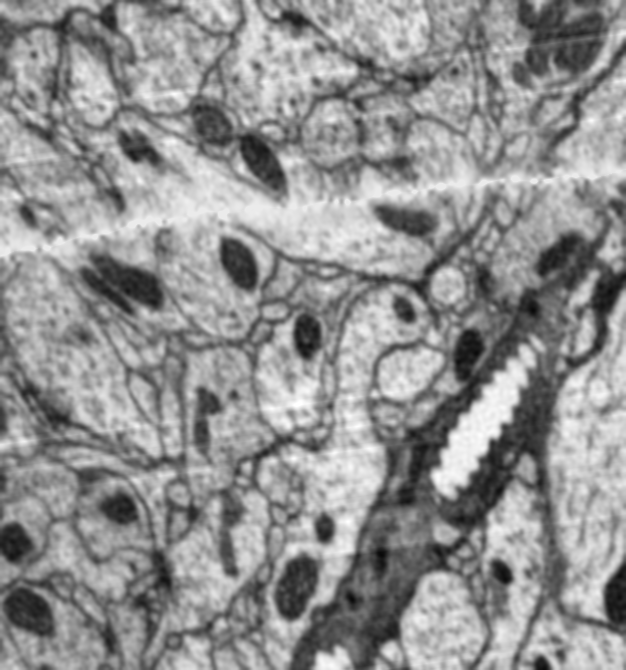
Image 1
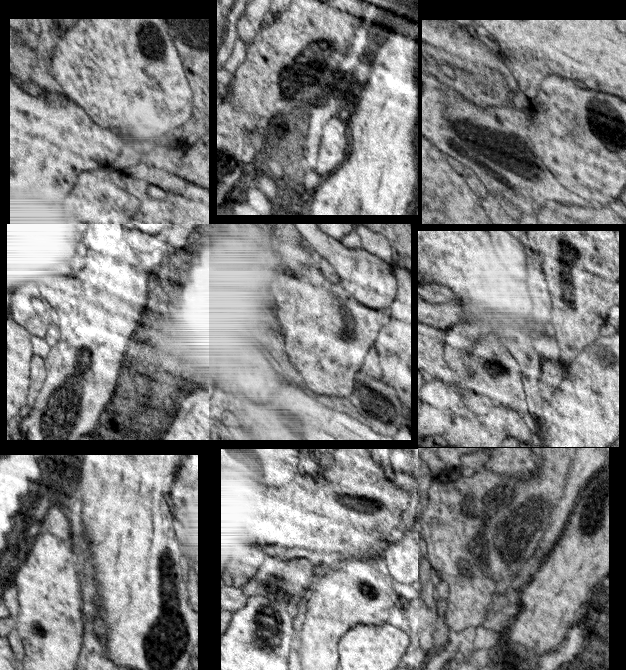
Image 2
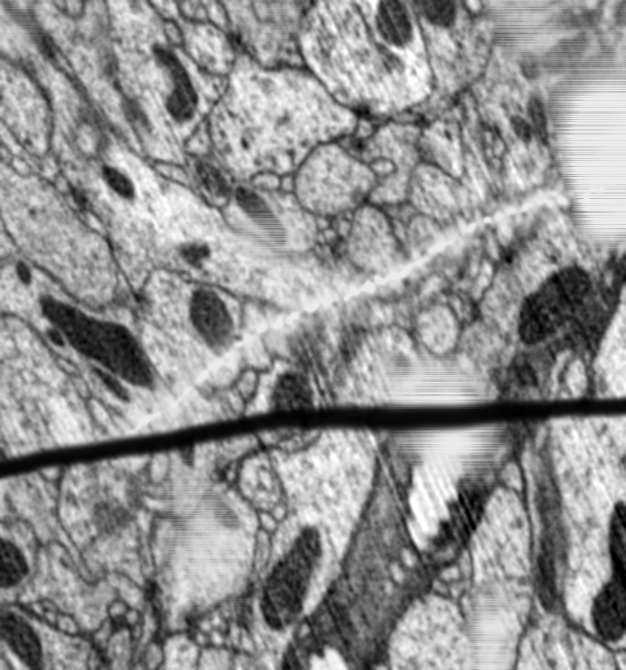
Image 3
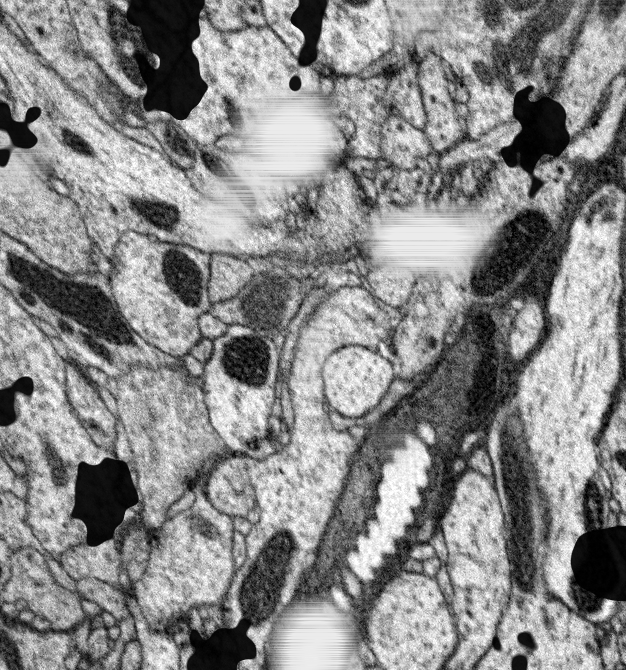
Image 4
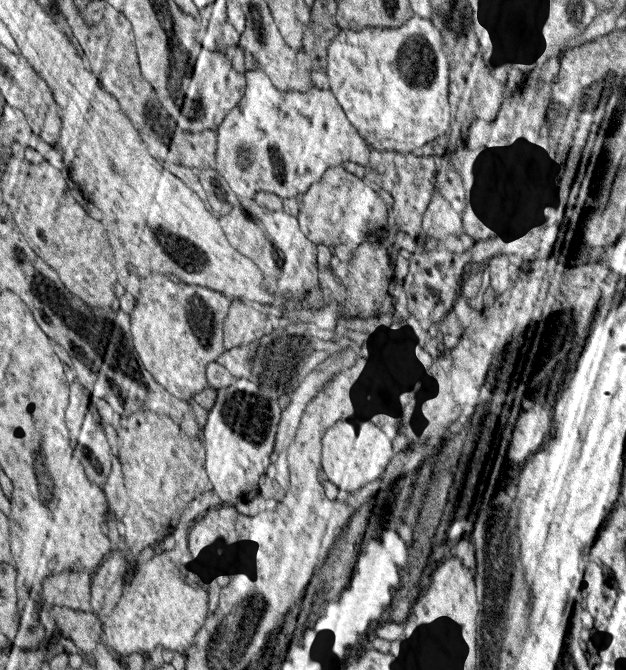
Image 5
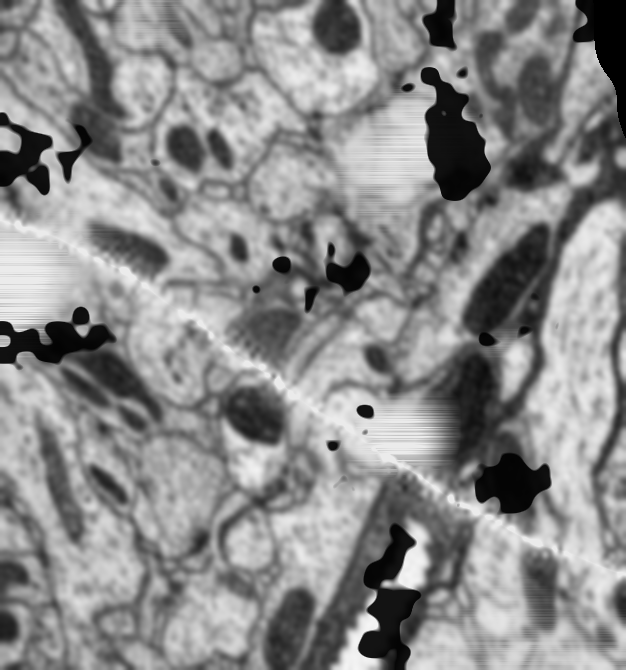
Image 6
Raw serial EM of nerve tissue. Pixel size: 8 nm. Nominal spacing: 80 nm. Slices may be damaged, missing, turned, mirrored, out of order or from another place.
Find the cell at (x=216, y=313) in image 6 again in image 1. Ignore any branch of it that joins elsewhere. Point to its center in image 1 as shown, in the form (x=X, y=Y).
(x=290, y=272)

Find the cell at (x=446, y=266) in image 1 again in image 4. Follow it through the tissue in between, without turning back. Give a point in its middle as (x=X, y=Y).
(x=392, y=284)

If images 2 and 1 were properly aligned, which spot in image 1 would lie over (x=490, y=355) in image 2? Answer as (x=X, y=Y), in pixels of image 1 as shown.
(x=125, y=502)

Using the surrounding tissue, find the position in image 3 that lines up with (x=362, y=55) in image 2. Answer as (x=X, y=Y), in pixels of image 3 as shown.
(x=604, y=290)

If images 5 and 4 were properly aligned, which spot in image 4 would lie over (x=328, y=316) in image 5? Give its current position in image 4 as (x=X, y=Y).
(x=312, y=252)

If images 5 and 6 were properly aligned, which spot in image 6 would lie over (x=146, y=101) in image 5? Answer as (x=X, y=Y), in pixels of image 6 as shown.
(x=73, y=112)

